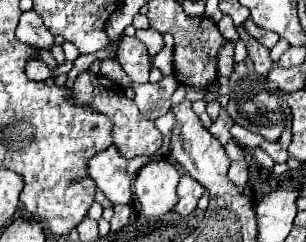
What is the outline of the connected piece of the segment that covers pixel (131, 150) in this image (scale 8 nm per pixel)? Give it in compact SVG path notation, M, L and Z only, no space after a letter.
M83 71L81 75L77 75L77 79L73 83L73 103L75 103L75 107L81 107L81 109L87 107L87 109L93 109L93 111L99 111L99 113L111 117L111 121L113 121L113 131L111 131L113 143L119 147L121 155L126 159L151 155L163 143L163 135L157 131L153 121L145 119L139 113L139 109L135 107L135 103L123 95L121 85L107 79L105 75L95 75L91 71Z

